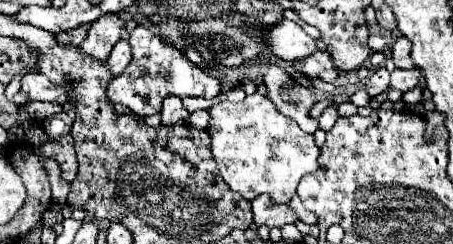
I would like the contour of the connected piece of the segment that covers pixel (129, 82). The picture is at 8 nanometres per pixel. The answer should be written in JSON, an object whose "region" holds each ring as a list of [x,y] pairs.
{"region":[[[138,26],[130,34],[130,46],[132,46],[132,62],[124,70],[122,76],[112,78],[108,84],[108,100],[128,106],[138,116],[158,114],[162,112],[162,100],[166,96],[202,96],[202,98],[214,98],[222,90],[222,80],[210,76],[202,68],[198,68],[194,62],[190,62],[182,52],[168,46],[164,40],[160,40],[156,34],[152,34],[146,26]]]}

